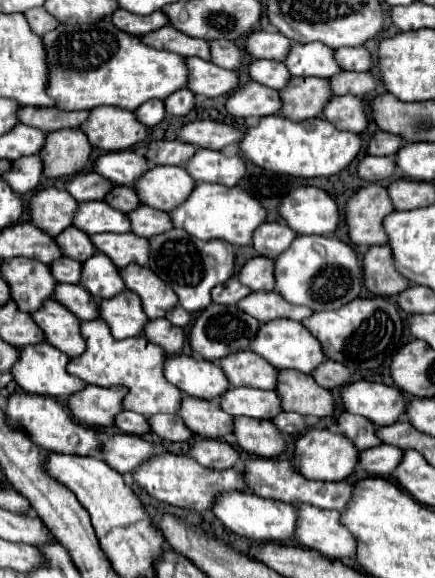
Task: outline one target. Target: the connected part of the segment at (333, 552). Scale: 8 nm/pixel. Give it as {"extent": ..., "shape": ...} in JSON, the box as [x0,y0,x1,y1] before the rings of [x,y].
{"extent":[296,505,356,559],"shape":[[[296,505],[296,509],[296,541],[302,547],[316,549],[330,559],[356,557],[356,537],[340,523],[338,511],[326,511],[312,505]]]}

